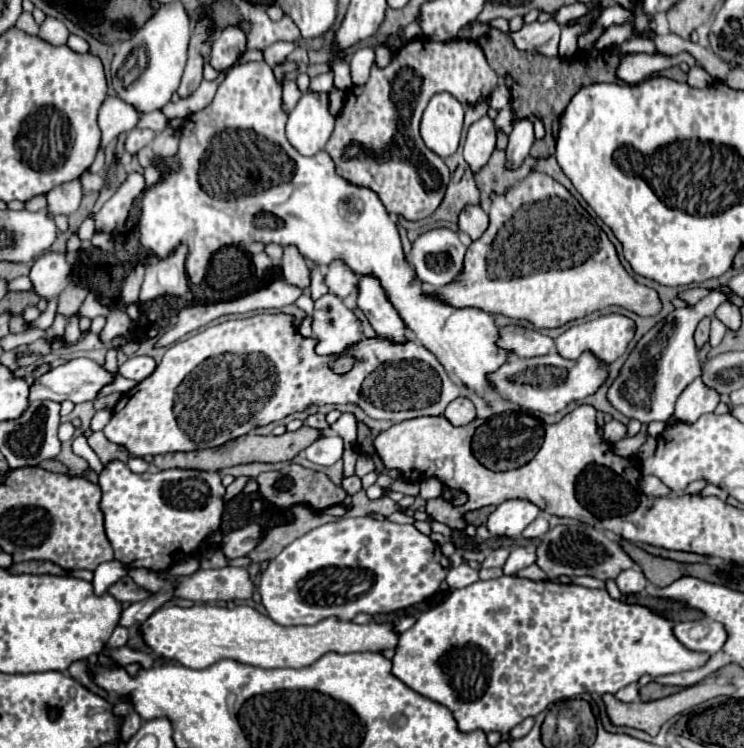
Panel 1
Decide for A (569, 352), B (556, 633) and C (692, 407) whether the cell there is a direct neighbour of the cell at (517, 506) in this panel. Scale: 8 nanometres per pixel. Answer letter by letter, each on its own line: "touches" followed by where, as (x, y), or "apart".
A: apart
B: apart
C: apart

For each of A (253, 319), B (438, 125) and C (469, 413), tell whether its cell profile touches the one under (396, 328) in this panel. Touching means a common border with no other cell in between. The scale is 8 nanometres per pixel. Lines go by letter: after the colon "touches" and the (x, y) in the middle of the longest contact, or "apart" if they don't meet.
A: touches (391, 339)
B: apart
C: apart

